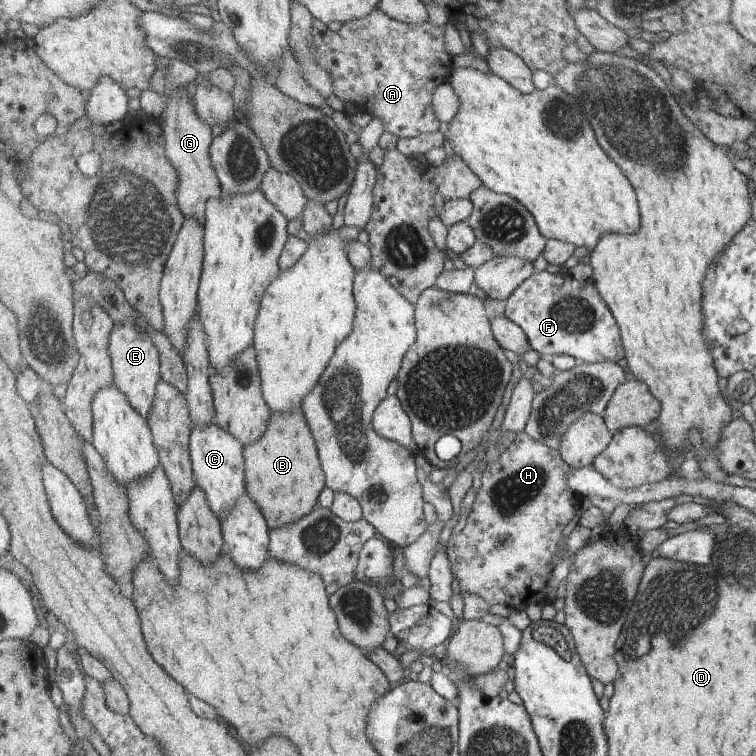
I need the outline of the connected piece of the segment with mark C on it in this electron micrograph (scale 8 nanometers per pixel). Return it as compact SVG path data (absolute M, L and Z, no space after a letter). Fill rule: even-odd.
M213 422L210 426L193 429L190 456L196 485L206 492L214 514L221 522L225 521L248 493L245 446L233 434Z

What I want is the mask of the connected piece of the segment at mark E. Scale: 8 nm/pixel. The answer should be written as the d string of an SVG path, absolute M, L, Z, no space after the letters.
M133 324L115 325L110 339L110 354L114 368L114 386L118 387L122 394L130 399L135 410L141 412L143 418L148 420L154 409L161 382L161 358L151 335L145 334Z

